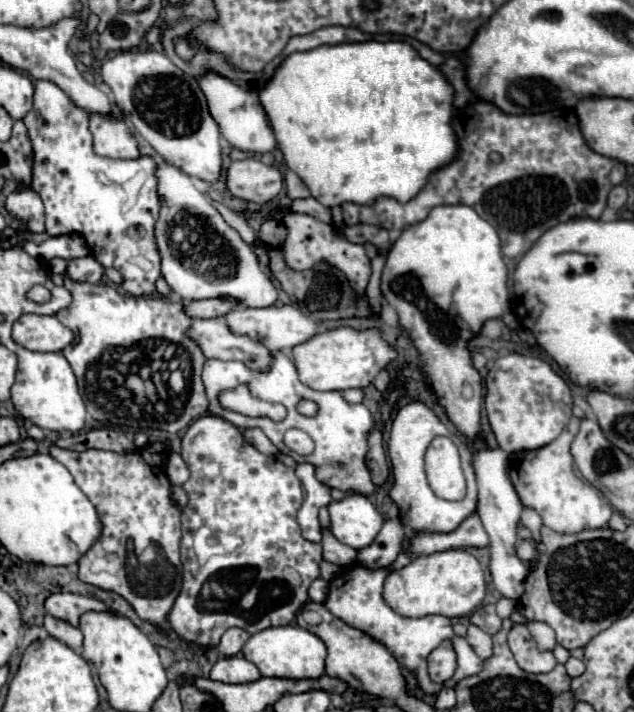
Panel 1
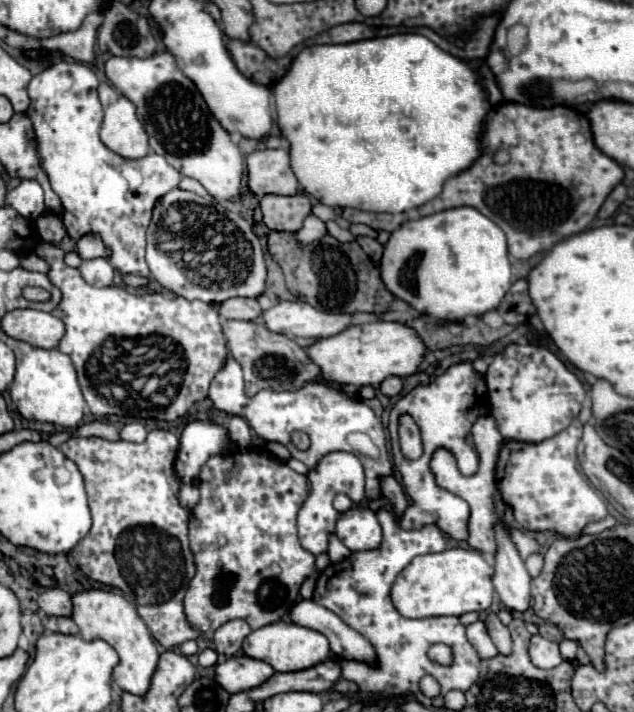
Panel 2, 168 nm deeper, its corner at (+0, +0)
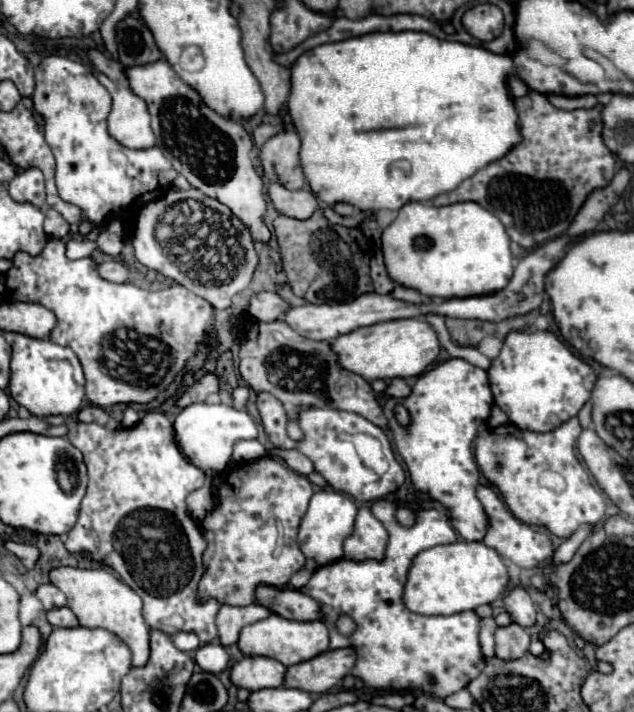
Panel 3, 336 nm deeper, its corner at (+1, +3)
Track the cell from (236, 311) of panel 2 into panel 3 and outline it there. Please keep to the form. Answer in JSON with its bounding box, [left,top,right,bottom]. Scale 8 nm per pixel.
[247,291,289,321]

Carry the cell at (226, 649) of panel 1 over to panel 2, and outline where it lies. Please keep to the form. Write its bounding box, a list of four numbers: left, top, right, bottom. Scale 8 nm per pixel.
[212,620,252,656]

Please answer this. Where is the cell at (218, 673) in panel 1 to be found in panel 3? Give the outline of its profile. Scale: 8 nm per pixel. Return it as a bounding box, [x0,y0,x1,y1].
[229,655,287,691]

